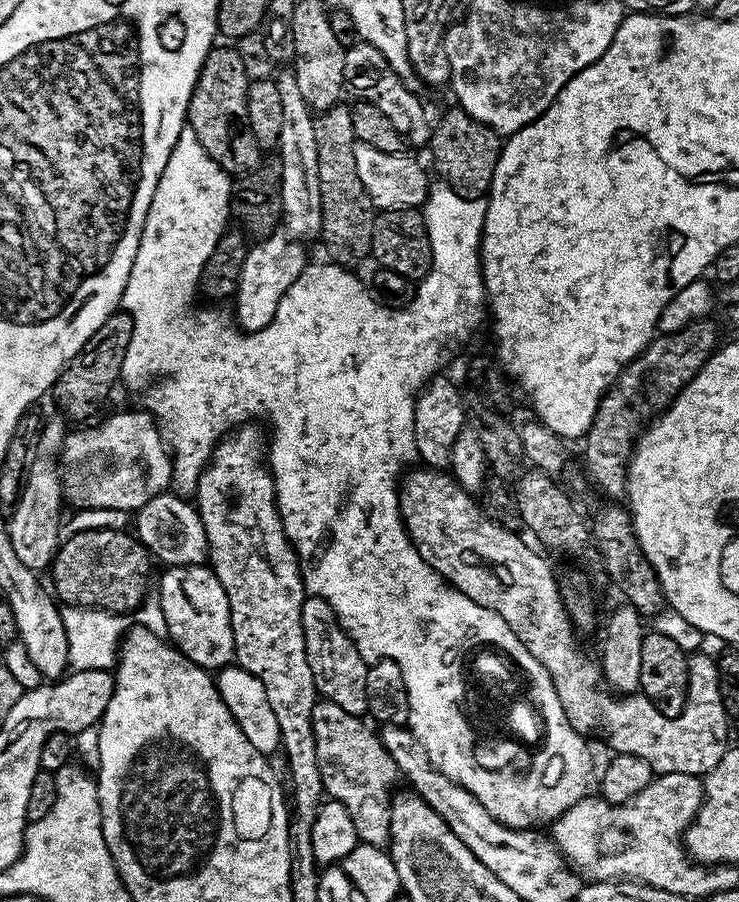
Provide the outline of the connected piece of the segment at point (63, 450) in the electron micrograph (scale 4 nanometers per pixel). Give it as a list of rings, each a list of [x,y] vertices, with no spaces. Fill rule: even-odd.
[[[147,410],[116,412],[101,422],[100,428],[80,426],[64,440],[60,448],[60,484],[64,487],[63,499],[76,508],[117,508],[120,512],[135,513],[146,501],[167,493],[172,483],[170,449],[160,435],[160,425]]]

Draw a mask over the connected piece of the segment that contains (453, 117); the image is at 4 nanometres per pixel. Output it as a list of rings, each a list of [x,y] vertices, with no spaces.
[[[453,106],[440,121],[437,119],[432,129],[430,149],[436,172],[440,175],[437,177],[463,196],[480,198],[492,187],[501,147],[501,133],[478,122],[459,106]]]

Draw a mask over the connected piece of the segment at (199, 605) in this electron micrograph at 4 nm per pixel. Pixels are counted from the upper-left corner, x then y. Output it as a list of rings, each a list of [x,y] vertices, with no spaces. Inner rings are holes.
[[[204,564],[168,566],[163,571],[160,576],[160,612],[164,615],[171,643],[199,668],[219,670],[229,667],[236,647],[230,622],[230,602],[226,590],[222,590],[222,582],[218,582],[211,567]]]

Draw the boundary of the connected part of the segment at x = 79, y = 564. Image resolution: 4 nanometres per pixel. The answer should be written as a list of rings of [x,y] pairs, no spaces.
[[[84,528],[65,539],[52,559],[51,591],[61,605],[73,608],[103,608],[105,612],[135,613],[135,608],[148,592],[148,575],[152,572],[154,557],[131,531],[119,532],[116,528]]]

